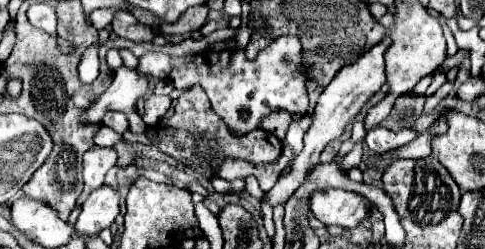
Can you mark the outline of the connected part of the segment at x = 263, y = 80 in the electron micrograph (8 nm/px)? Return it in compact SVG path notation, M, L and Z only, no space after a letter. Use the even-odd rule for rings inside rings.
M280 36L270 46L260 50L254 60L248 62L244 48L242 50L214 50L214 52L200 52L194 56L168 56L162 52L150 52L140 58L138 70L152 78L172 80L176 88L188 88L200 84L216 114L224 120L224 124L234 134L248 134L250 130L260 128L260 122L270 116L274 110L286 110L292 116L304 116L308 112L308 66L304 64L302 44L296 36ZM240 110L248 110L250 118L240 120Z

